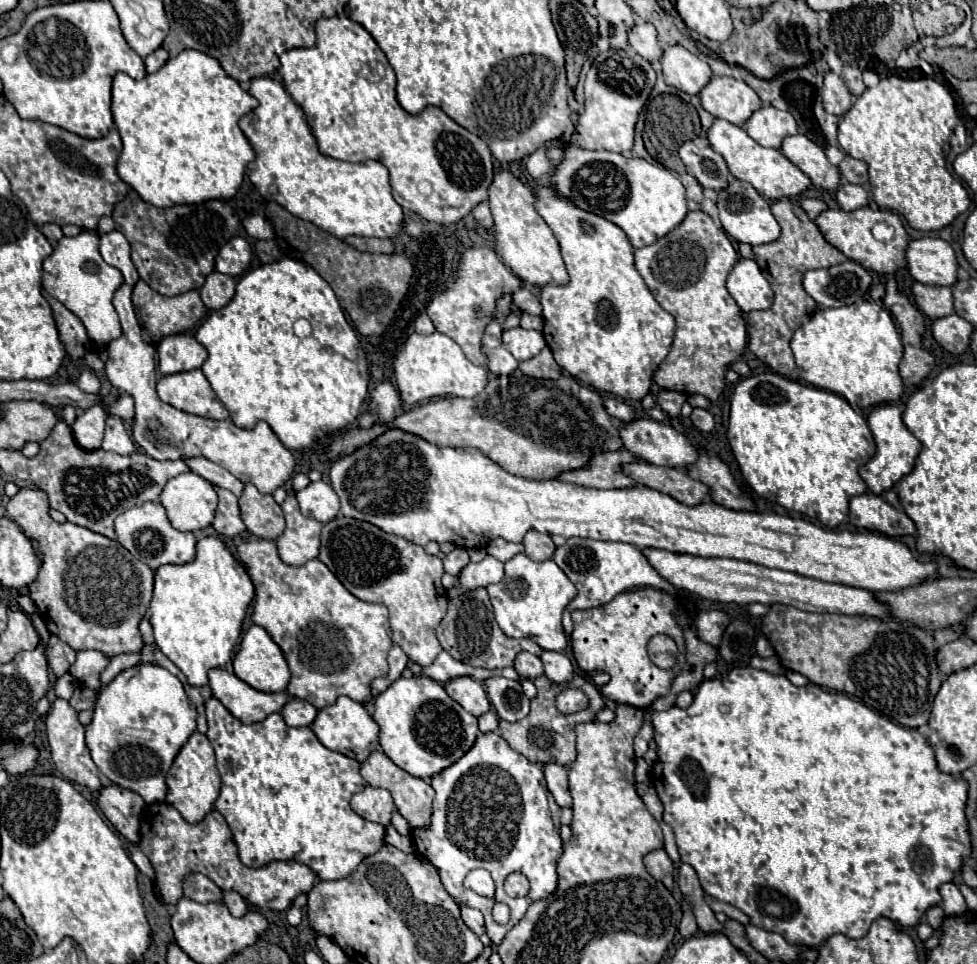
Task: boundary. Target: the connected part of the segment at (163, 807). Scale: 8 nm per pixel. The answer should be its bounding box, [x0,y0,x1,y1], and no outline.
[140,801,316,911]

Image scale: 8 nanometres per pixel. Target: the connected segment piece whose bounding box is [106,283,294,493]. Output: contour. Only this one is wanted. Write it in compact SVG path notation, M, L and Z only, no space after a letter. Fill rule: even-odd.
M122 285L114 295L114 307L120 315L122 335L108 345L108 381L130 393L136 401L136 415L132 419L132 439L138 449L158 461L176 461L188 457L204 457L208 461L220 463L232 475L244 483L252 483L260 493L274 493L278 487L284 487L294 471L292 453L280 443L268 423L260 421L254 429L240 429L230 419L214 421L186 411L174 409L164 403L156 393L156 349L142 339L142 329L132 309L132 287Z

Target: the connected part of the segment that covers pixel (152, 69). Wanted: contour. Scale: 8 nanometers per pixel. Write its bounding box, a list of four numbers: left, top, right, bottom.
[144,47,168,73]

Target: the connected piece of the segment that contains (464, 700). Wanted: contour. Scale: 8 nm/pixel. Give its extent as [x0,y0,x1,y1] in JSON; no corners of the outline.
[444,677,490,717]

